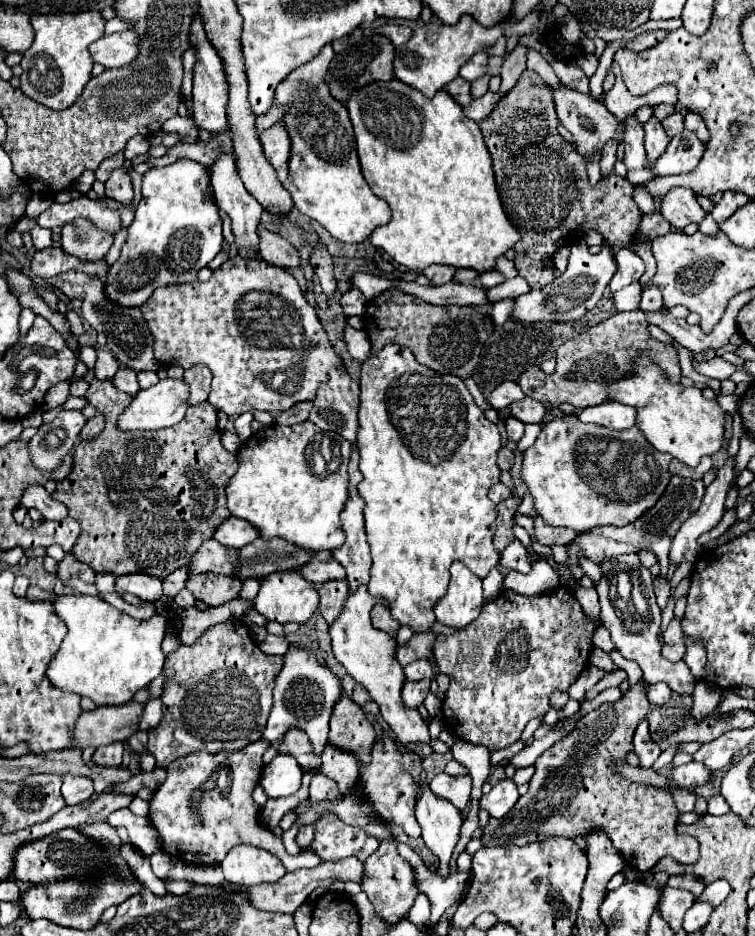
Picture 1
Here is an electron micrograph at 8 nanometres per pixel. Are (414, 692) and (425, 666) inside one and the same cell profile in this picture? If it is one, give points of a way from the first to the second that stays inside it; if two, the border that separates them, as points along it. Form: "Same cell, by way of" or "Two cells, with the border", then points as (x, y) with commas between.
Two cells, with the border (406, 680), (412, 682), (419, 682), (423, 679), (430, 680)

